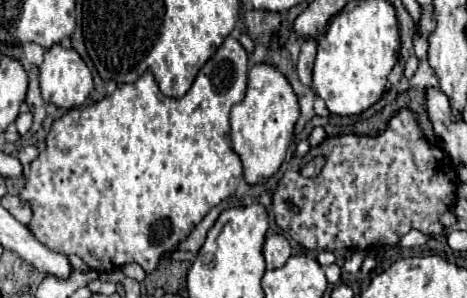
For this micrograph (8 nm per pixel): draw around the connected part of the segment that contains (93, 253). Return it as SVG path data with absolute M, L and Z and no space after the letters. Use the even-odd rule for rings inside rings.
M226 37L226 41L218 47L218 51L204 63L204 67L200 69L200 73L196 75L190 91L180 97L180 99L172 99L160 93L158 83L152 77L152 71L146 71L144 75L140 75L134 83L124 83L120 85L110 97L104 97L100 103L88 105L88 107L76 107L70 109L64 117L56 119L48 131L46 137L46 151L42 151L30 165L30 173L26 177L26 185L20 191L20 199L28 201L32 205L32 221L28 225L28 229L34 233L34 237L44 243L46 247L64 253L64 255L78 255L82 257L82 261L96 269L96 271L114 271L120 269L126 263L138 263L146 273L152 273L158 265L158 259L162 253L172 251L180 241L184 241L190 231L206 217L206 213L216 207L220 203L220 199L234 195L238 183L244 177L244 169L240 163L238 153L232 149L232 141L230 141L230 109L236 101L244 99L246 93L246 81L248 81L248 65L246 65L248 57L244 47L240 45L238 39L234 37Z

